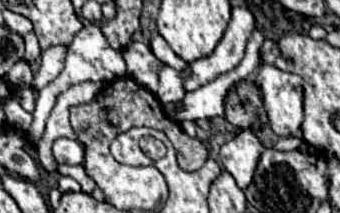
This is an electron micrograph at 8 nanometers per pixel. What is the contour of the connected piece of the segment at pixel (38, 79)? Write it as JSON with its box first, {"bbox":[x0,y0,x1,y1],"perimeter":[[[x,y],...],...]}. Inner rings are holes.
{"bbox":[32,44,66,90],"perimeter":[[[58,44],[56,48],[46,48],[42,52],[42,64],[38,74],[32,80],[32,88],[42,90],[48,82],[52,82],[64,68],[64,58],[66,58],[66,48],[62,44]]]}

